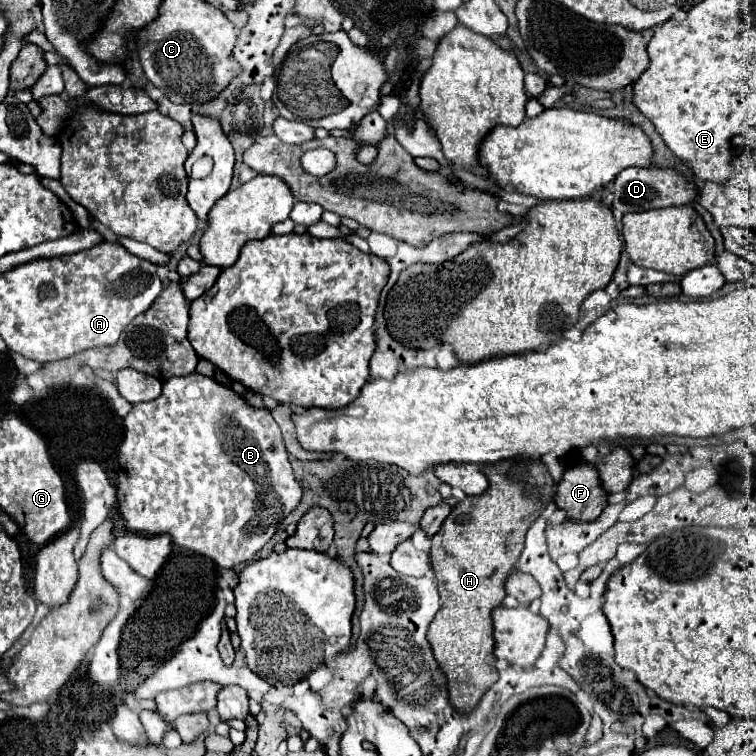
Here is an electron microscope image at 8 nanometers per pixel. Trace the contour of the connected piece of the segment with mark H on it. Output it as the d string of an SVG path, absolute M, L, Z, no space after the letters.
M507 459L497 465L483 465L481 471L487 473L489 487L479 497L467 497L451 511L447 517L447 523L441 525L439 533L433 535L433 555L431 555L431 567L435 571L437 583L439 583L439 595L441 595L441 609L437 611L433 623L427 631L427 641L431 643L433 657L437 665L441 667L445 679L447 679L447 691L449 691L449 703L457 713L471 713L485 691L497 681L497 669L495 669L495 639L493 639L493 619L491 611L501 605L505 599L505 579L509 577L513 565L517 563L525 531L531 527L531 523L537 519L541 507L547 503L553 503L555 497L555 483L547 471L547 467L539 459Z

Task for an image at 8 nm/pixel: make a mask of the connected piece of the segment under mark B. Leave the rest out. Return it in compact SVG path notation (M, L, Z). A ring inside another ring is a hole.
M197 371L183 375L183 377L171 377L163 381L163 391L157 399L147 401L147 403L137 403L125 417L125 439L123 445L119 447L117 473L117 503L118 512L123 515L125 525L129 531L145 533L145 535L159 535L159 533L169 533L173 543L185 549L191 549L195 553L201 553L209 559L213 559L219 567L235 567L239 563L247 563L255 557L257 551L275 535L279 523L299 505L301 501L301 487L293 475L289 455L283 445L283 435L275 419L271 417L269 409L259 409L249 405L241 395L237 395L231 387L221 385L219 381L201 375Z

